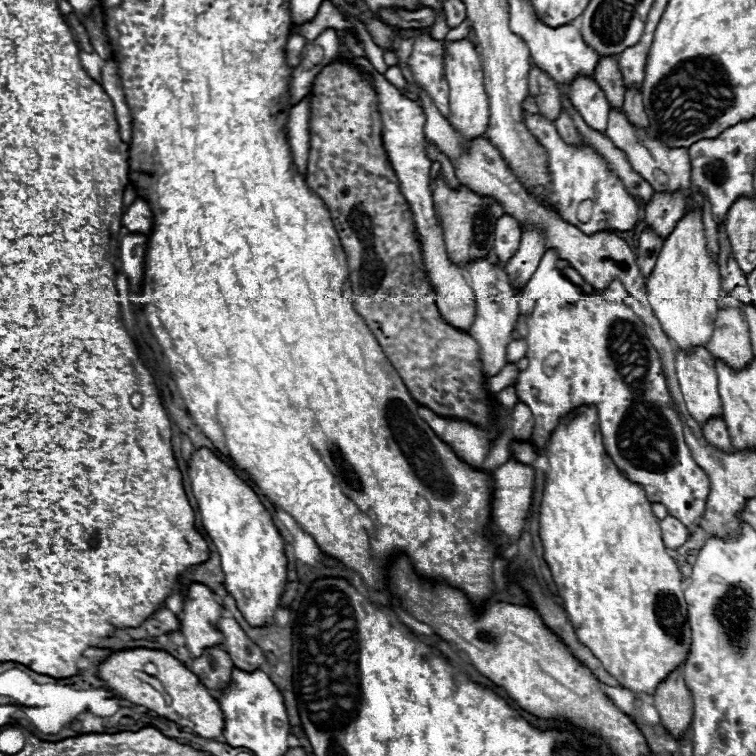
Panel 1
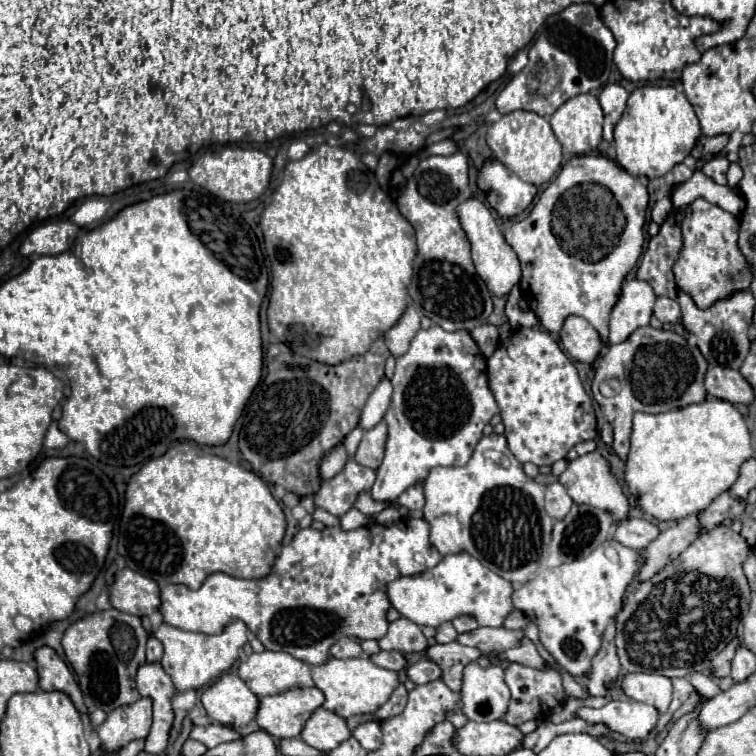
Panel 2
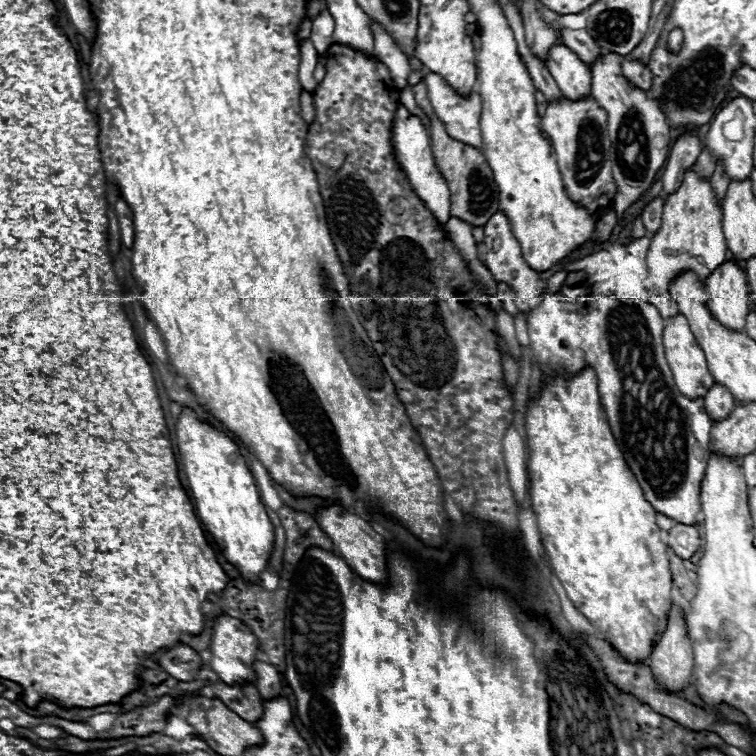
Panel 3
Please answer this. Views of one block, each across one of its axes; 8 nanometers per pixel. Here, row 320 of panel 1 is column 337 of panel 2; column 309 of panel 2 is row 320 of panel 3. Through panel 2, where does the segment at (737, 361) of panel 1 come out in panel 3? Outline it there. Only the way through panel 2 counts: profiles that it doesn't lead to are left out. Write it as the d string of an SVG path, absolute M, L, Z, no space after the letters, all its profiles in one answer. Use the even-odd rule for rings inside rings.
M726 260L706 280L710 312L728 328L744 330L750 306L746 272L738 262Z

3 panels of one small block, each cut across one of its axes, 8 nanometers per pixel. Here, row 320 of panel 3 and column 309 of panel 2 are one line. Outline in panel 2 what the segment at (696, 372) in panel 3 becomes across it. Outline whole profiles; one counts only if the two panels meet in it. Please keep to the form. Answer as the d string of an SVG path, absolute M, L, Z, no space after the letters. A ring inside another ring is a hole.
M288 652L250 654L238 668L238 676L256 692L256 696L272 696L292 688L314 686L310 666Z

